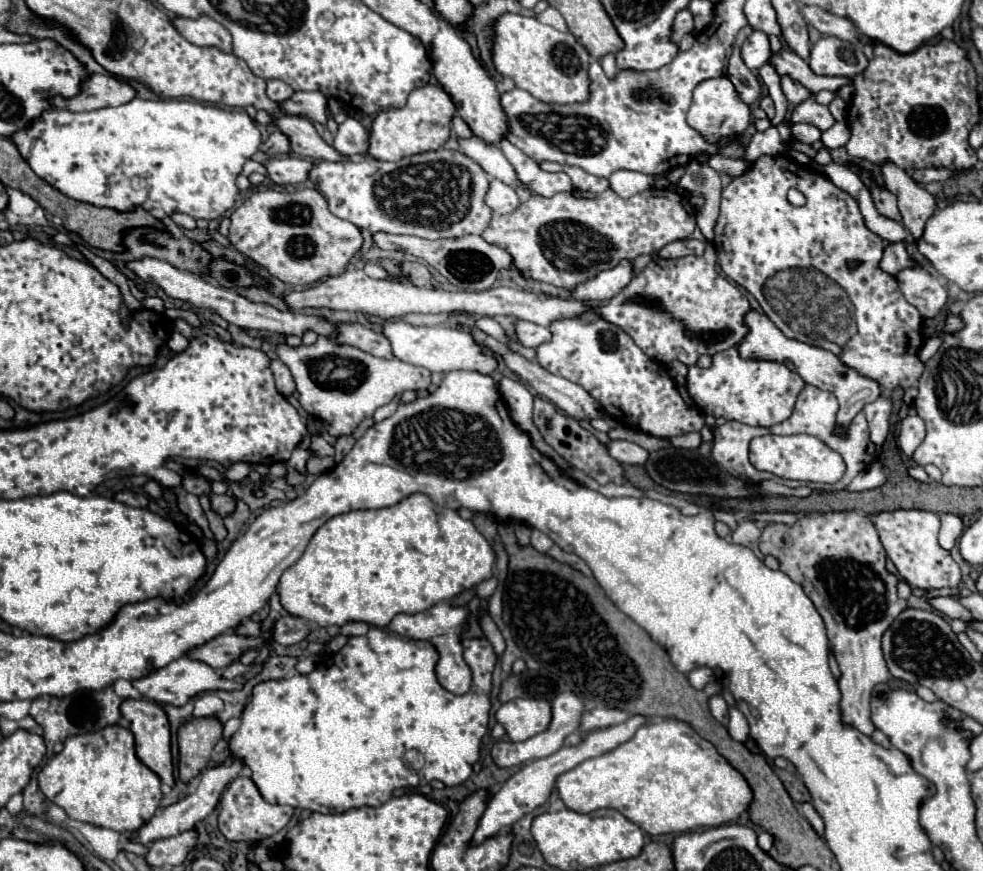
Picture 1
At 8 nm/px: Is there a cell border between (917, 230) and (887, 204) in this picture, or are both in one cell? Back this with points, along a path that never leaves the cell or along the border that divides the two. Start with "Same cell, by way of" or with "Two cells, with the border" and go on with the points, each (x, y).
Two cells, with the border (882, 184), (884, 188), (887, 189), (887, 191), (893, 193), (893, 195), (895, 195), (895, 197), (897, 198), (899, 214), (902, 217), (902, 222)

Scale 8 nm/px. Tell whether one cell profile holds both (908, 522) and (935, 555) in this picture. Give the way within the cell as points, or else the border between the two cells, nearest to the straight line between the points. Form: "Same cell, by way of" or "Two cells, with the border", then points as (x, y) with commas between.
Same cell, by way of (920, 539)

